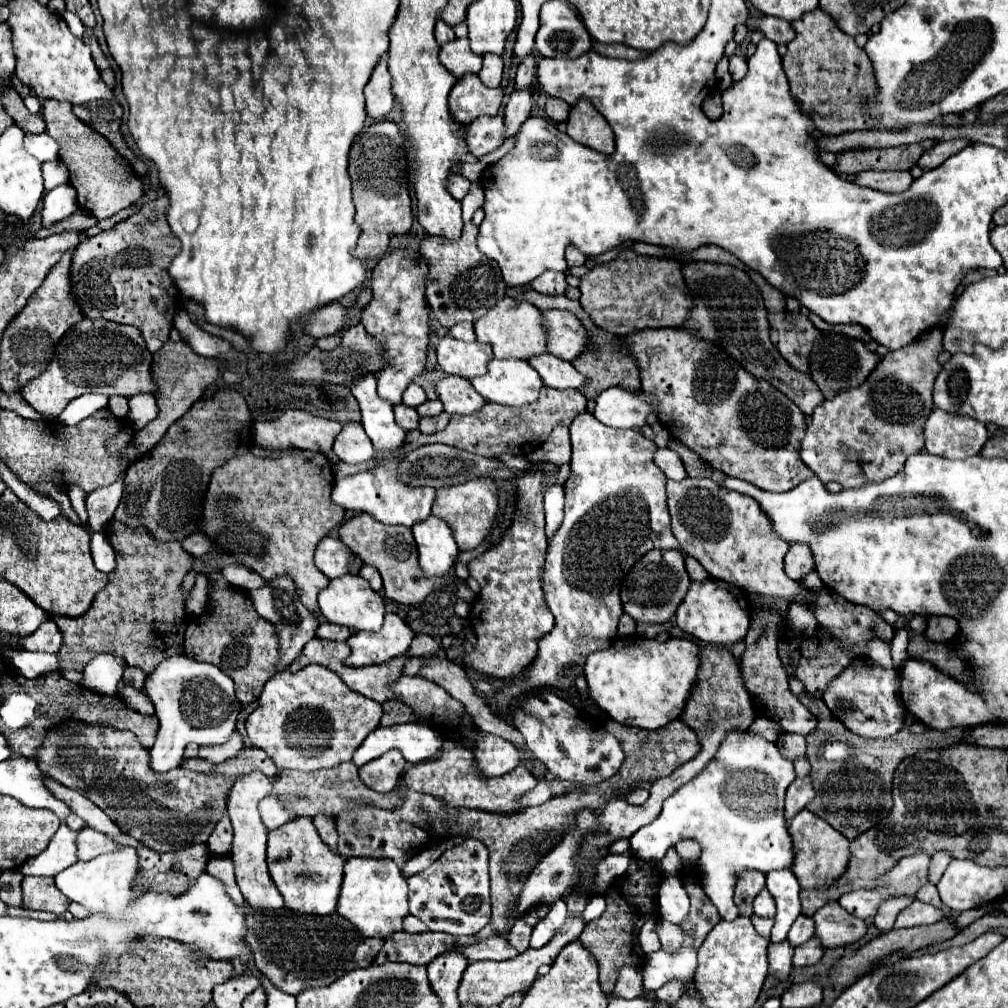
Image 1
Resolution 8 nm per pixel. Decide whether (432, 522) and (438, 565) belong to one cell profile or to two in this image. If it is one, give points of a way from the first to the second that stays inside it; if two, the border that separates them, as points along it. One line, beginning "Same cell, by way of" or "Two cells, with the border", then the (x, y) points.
Same cell, by way of (435, 541)

